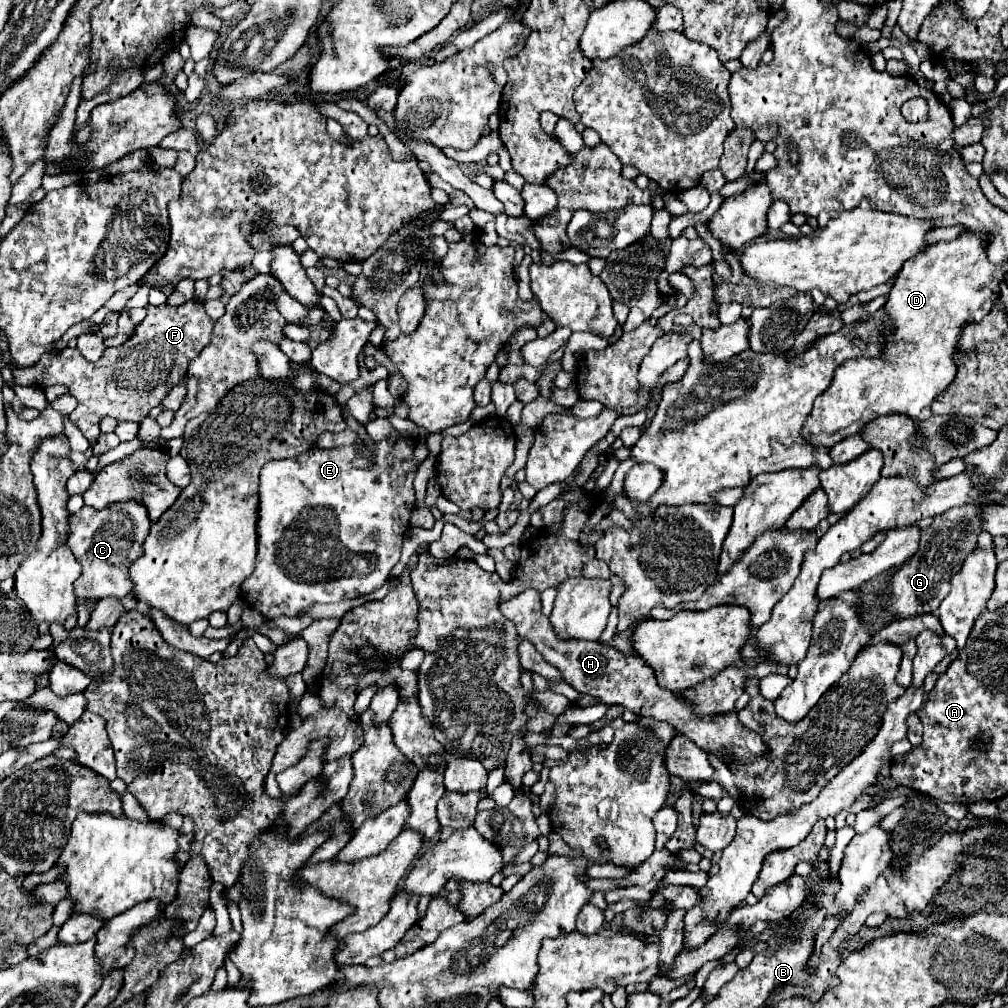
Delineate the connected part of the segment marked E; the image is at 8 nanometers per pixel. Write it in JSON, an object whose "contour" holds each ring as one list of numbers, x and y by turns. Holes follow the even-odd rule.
{"contour":[[392,431,386,438,375,442,376,450,372,465,366,469,360,469,352,466,353,458,358,456,359,446,355,443,350,447,338,447,338,449,314,449,314,451,306,451,294,459,282,459,282,461,270,461,262,467,260,471,260,519,258,519,258,557,256,557,256,569,250,575,250,579,246,579,242,583,242,597,250,607,256,607,262,611,262,615,266,619,274,619,278,615,286,615,286,617,304,617,314,605,318,603,334,603,340,599,354,599,354,597,364,597,374,593,378,587,384,585,384,581,388,579,390,569,398,563,400,559,400,551,402,551,402,541,404,541,404,533,408,529,408,521,410,521,410,513,416,505,414,501,414,487,412,481,416,477,416,463,414,463,414,447,416,447,416,439,414,435,410,435,408,431],[356,555,364,557,366,563,356,563]]}

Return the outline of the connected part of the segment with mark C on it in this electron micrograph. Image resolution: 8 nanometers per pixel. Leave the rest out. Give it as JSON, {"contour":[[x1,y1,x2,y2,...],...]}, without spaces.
{"contour":[[136,501,110,503,104,509,94,509,84,505,78,513,70,517,70,539,68,547,82,565,82,575,74,583,76,599,102,599,118,597,122,599,132,591,130,565,142,555,142,545,150,531,148,511]]}

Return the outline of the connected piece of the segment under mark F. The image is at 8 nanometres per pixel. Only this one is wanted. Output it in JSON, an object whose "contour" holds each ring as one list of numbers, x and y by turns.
{"contour":[[188,301,180,307,148,305,146,309,148,315,134,333,120,347,106,349,96,363,86,361,78,349,46,352,36,365,15,369,14,381,20,386,40,384,44,388,66,385,78,399,78,407,68,417,90,445,98,441,98,421,104,417,140,423,148,411,160,405,166,393,186,377,188,363,210,343,214,325,214,321,206,315,204,305,198,301]]}

